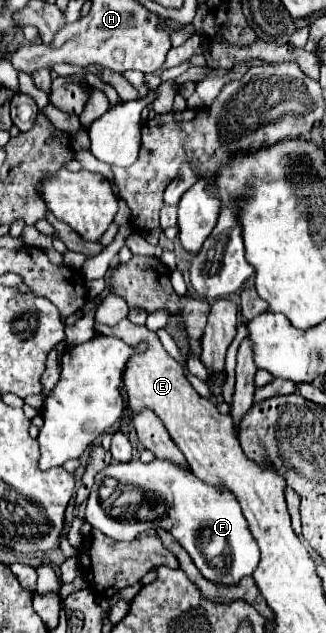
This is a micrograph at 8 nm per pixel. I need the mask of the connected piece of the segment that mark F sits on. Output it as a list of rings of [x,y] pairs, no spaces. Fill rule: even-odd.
[[[137,459],[127,463],[109,463],[103,471],[95,475],[97,479],[95,485],[101,485],[103,477],[115,477],[121,483],[141,487],[143,491],[151,491],[161,501],[165,501],[165,517],[155,521],[117,521],[109,517],[103,511],[103,507],[87,507],[85,521],[89,521],[91,527],[103,531],[111,539],[131,541],[139,533],[143,533],[147,525],[165,527],[191,555],[193,563],[203,573],[203,577],[219,585],[237,585],[243,577],[253,575],[253,569],[257,569],[257,561],[259,561],[257,543],[253,541],[253,535],[249,533],[249,525],[245,525],[241,507],[237,505],[235,497],[229,491],[223,493],[221,489],[211,487],[203,483],[201,479],[197,479],[191,471],[183,471],[171,461],[159,461],[159,459],[151,463],[141,463]]]

